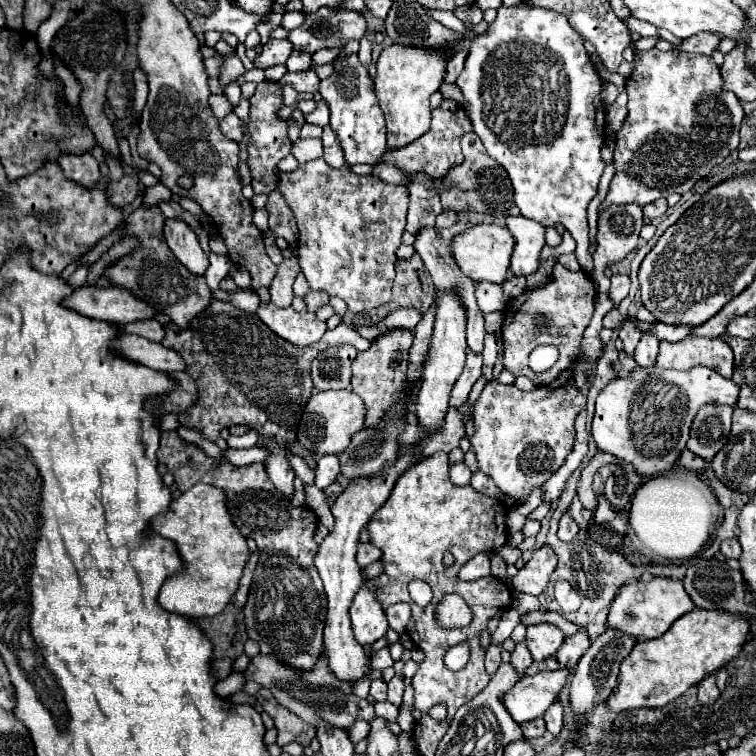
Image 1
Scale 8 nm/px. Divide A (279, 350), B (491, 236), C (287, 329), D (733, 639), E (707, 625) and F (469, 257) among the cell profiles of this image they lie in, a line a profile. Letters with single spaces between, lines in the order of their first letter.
A
B F
C
D E

